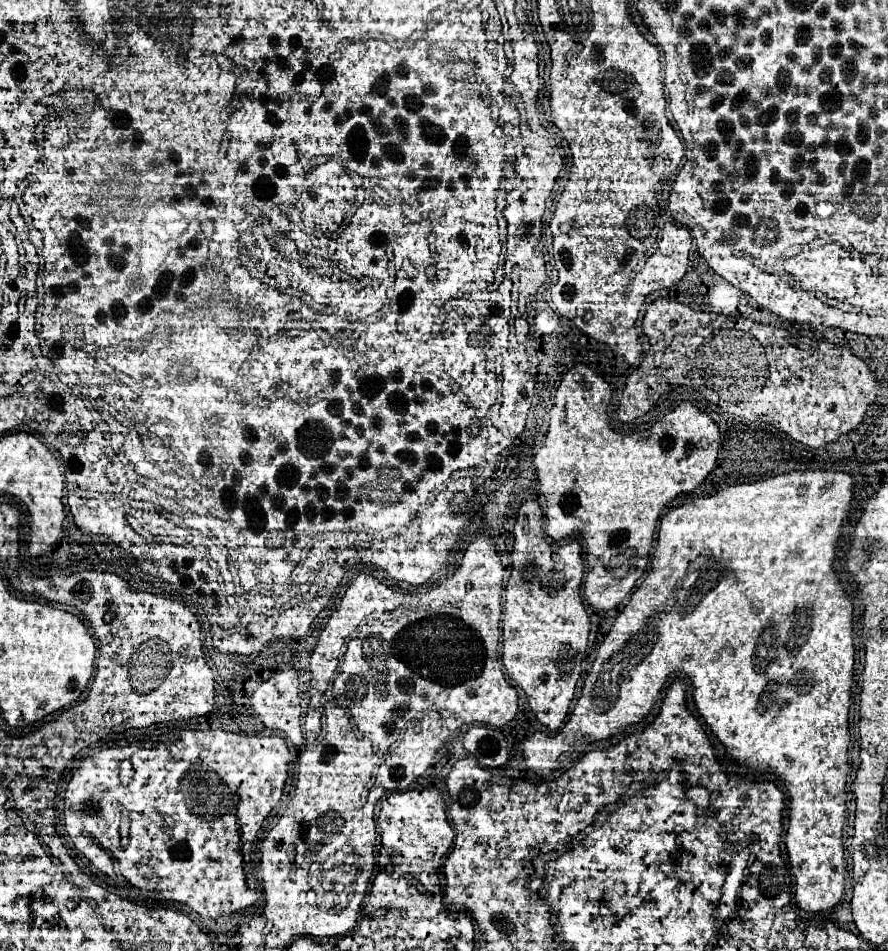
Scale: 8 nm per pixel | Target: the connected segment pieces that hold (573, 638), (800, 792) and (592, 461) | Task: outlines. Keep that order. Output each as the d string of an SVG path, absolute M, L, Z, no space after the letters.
M535 499L521 503L515 521L511 577L505 589L501 617L503 665L515 685L529 697L529 705L537 719L549 729L559 729L582 672L589 617L581 597L581 545L577 541L551 545L542 529L542 519L542 509Z
M789 471L781 473L769 479L753 481L753 483L739 483L731 485L727 489L721 489L713 495L691 499L689 503L671 509L667 515L661 517L659 537L655 555L651 557L651 569L647 573L647 579L635 589L623 607L623 611L617 615L611 631L607 633L605 641L601 643L597 657L593 661L593 667L585 679L583 693L569 717L569 721L555 733L547 735L537 731L522 743L521 749L525 755L525 767L535 773L537 777L547 777L549 771L563 769L569 761L569 757L577 757L585 752L585 748L593 741L603 741L619 731L625 731L629 725L639 723L649 711L653 709L655 701L659 699L659 691L665 685L665 681L671 675L683 675L691 679L693 687L693 699L695 707L705 719L705 723L711 727L711 731L717 735L717 739L725 745L727 753L751 767L753 771L767 771L779 775L789 793L789 827L785 835L785 847L789 853L789 865L793 867L795 875L795 901L797 905L807 913L817 913L831 909L841 901L845 887L845 853L842 839L843 823L846 821L846 781L849 773L849 693L853 685L853 603L849 595L839 585L837 573L833 571L835 561L835 549L841 535L841 525L849 515L849 507L855 493L855 481L853 475L843 471Z
M575 365L559 383L555 407L551 411L551 427L547 427L545 443L535 455L535 469L539 489L545 497L547 533L557 541L569 535L583 537L587 545L585 565L585 597L595 609L617 607L635 587L637 579L645 573L657 519L663 507L681 493L693 491L713 471L719 451L717 423L697 409L693 403L683 401L668 410L651 429L635 433L619 433L607 419L607 405L611 401L609 383L587 365Z

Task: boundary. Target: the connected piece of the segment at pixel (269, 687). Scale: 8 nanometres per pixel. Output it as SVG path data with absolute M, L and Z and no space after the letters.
M283 669L273 673L267 681L263 681L255 693L251 695L251 709L257 713L263 721L265 727L273 731L283 731L289 741L299 747L303 743L303 707L301 707L301 683L299 683L299 673L295 669Z

